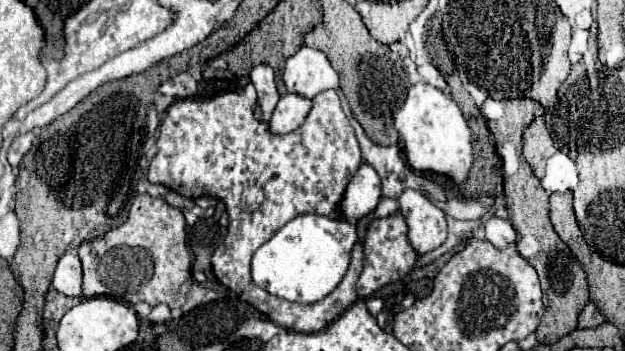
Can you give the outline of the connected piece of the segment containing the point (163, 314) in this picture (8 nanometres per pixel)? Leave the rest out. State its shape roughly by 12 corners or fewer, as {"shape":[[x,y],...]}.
{"shape":[[168,306],[152,308],[150,322],[166,322],[170,318]]}

